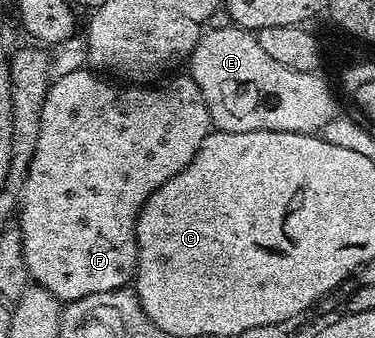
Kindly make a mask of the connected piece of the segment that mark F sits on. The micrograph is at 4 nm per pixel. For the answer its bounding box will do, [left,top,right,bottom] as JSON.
[17,68,213,303]

